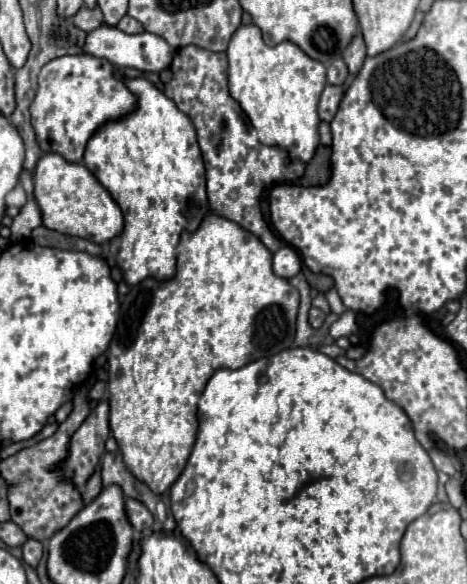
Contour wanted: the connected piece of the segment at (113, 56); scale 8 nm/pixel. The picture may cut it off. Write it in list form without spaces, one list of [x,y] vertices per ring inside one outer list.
[[[103,24],[97,30],[93,30],[93,32],[87,34],[87,42],[85,42],[83,50],[89,52],[91,56],[109,60],[117,68],[135,68],[139,72],[161,72],[161,70],[169,68],[171,60],[173,60],[173,52],[175,52],[157,34],[151,34],[151,32],[123,34],[119,28],[113,28],[113,26],[107,26],[107,24]]]

